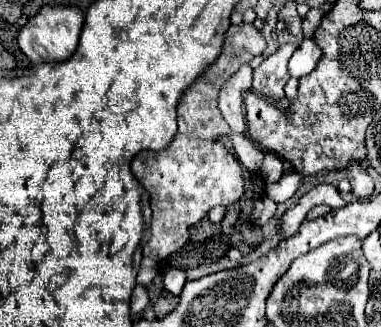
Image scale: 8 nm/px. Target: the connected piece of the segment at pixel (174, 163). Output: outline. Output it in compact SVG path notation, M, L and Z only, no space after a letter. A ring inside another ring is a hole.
M233 25L225 35L225 45L217 61L183 93L177 105L179 131L173 141L163 151L141 151L131 161L133 175L143 181L143 187L151 193L153 221L151 239L143 249L145 257L161 261L177 253L189 239L189 227L201 221L209 209L217 205L229 207L243 197L241 165L235 155L219 143L219 137L229 135L231 129L217 107L217 97L227 79L233 77L241 65L247 65L253 57L263 55L263 51L265 37L255 25Z

